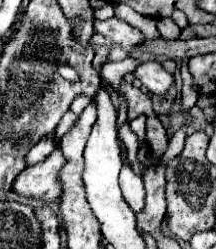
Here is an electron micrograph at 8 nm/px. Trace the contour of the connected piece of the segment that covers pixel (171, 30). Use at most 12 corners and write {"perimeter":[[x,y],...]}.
{"perimeter":[[171,17],[157,19],[157,29],[165,39],[179,39],[181,29]]}

